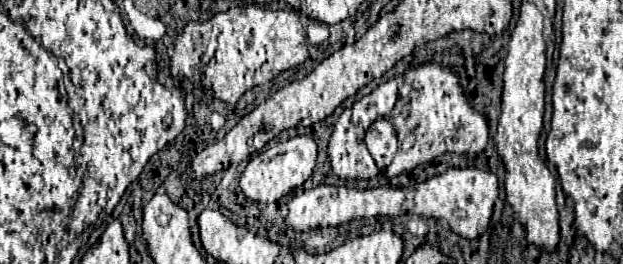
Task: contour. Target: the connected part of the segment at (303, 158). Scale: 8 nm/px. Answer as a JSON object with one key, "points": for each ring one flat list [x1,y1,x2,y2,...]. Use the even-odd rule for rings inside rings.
{"points":[[295,136,291,140,279,142,273,148,251,158,247,168,241,174,239,186,243,194,253,202,277,202,287,196,291,190,303,186,303,182,311,176,317,158,317,144,309,136]]}

